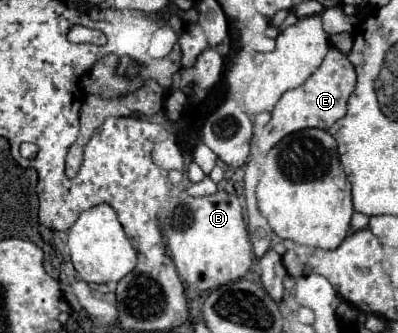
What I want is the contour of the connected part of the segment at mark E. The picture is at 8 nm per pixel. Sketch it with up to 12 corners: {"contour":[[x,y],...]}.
{"contour":[[330,49],[286,91],[258,137],[268,153],[282,137],[330,129],[356,85],[352,63]]}

